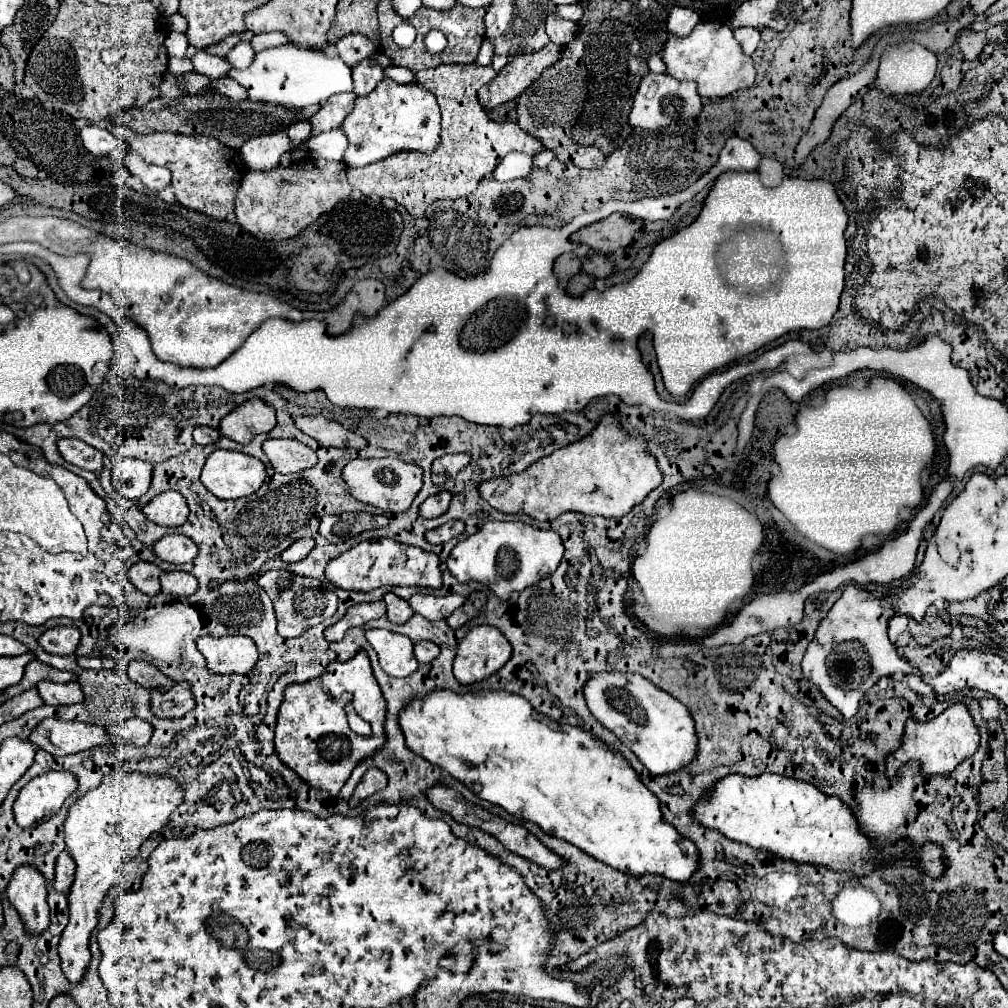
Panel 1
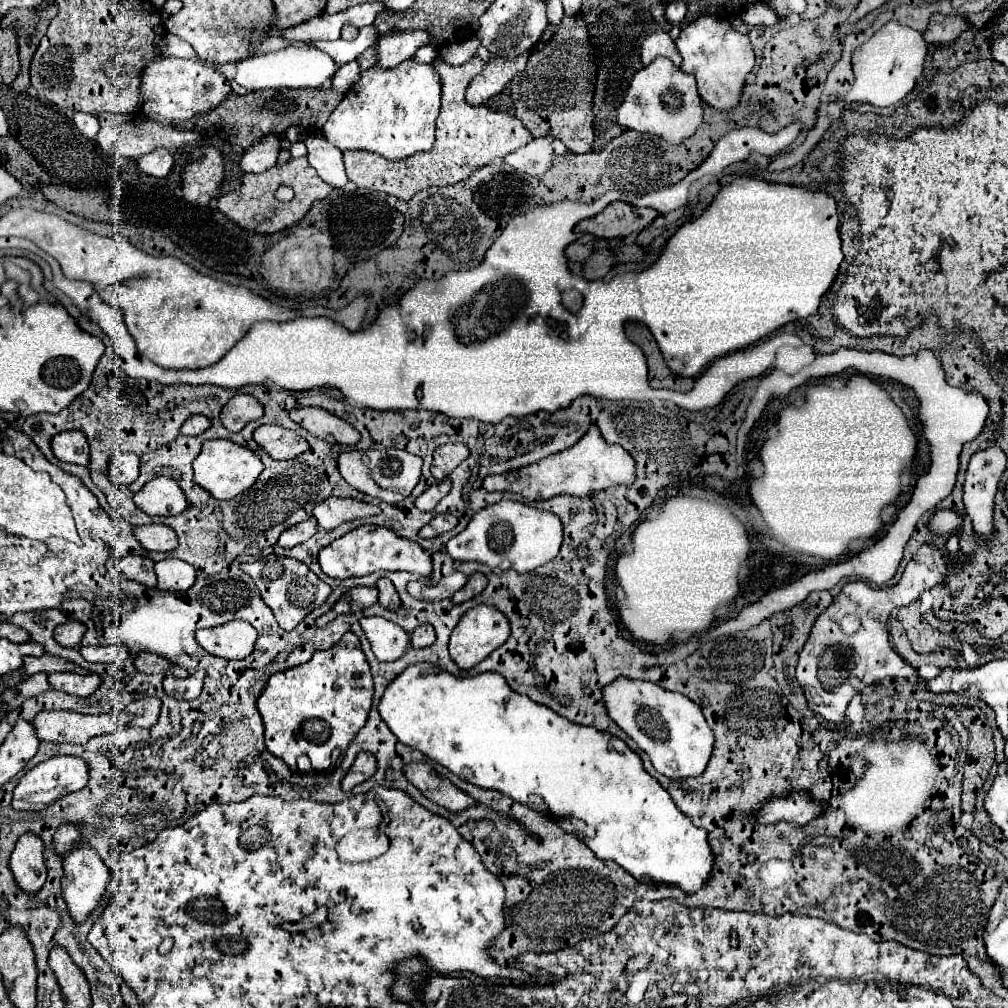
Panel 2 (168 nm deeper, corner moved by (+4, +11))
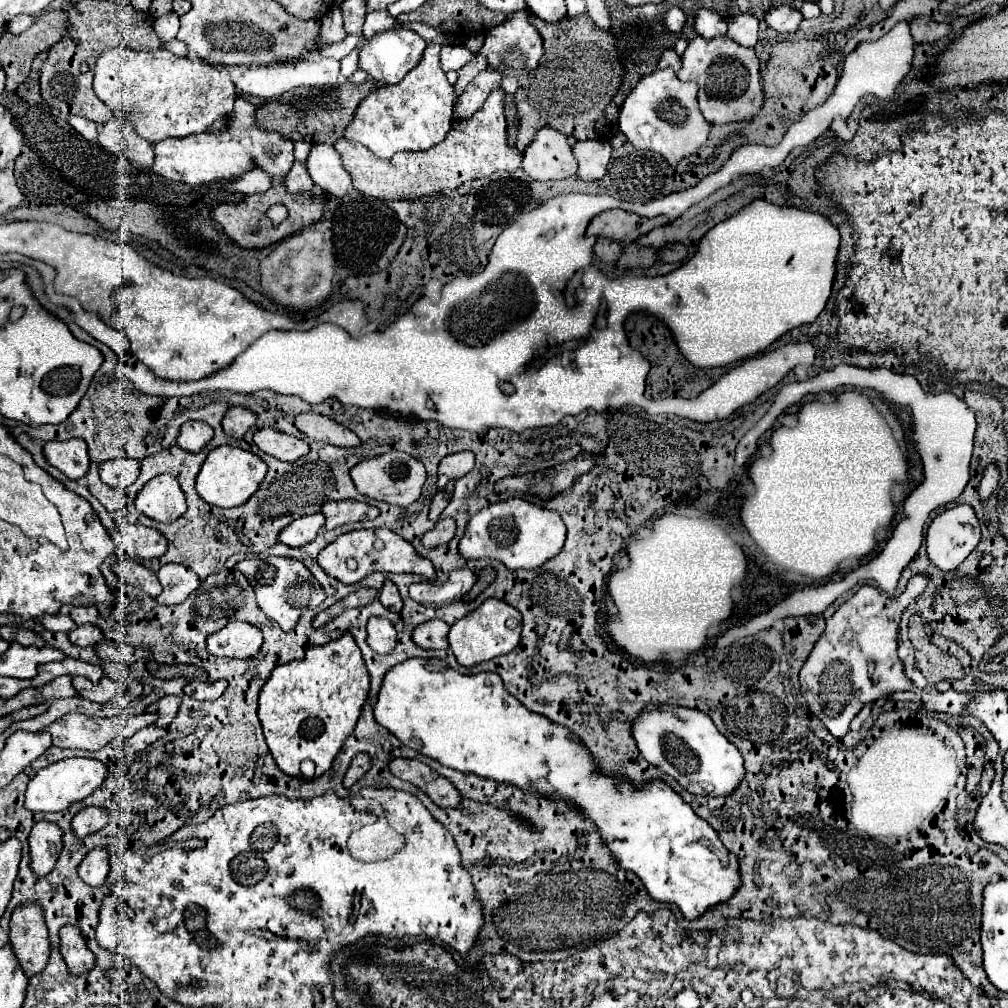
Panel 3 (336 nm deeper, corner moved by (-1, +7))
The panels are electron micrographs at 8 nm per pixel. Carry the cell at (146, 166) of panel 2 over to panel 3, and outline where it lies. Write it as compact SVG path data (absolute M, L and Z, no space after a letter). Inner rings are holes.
M245 98L235 100L231 130L221 130L221 134L193 134L185 138L167 138L157 142L153 172L167 178L187 182L191 186L207 184L221 178L239 178L251 168L261 168L275 176L285 176L293 164L293 142L283 140L277 132L265 132L255 126L255 106Z

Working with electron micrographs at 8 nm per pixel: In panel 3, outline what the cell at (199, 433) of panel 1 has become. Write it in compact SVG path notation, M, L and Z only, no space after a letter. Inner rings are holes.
M185 422L177 436L177 444L183 450L199 452L213 438L213 430L205 422Z

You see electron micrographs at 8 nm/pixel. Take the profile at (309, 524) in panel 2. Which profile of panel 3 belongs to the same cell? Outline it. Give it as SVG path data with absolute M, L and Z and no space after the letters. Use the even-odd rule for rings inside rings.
M321 512L311 514L311 516L303 516L295 522L291 522L281 534L279 534L279 542L291 546L291 548L299 548L305 546L307 542L315 540L315 536L319 534L319 530L325 524L325 516Z

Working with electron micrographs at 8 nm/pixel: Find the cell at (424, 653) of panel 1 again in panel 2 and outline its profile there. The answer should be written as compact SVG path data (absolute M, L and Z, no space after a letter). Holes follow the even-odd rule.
M422 624L418 626L412 634L410 634L410 642L414 648L426 648L426 646L432 646L436 640L436 632L430 624Z

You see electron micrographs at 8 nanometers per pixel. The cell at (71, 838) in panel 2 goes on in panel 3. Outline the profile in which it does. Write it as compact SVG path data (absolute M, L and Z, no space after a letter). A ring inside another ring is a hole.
M83 808L71 822L71 828L73 828L73 834L77 838L83 838L83 836L89 836L89 834L95 834L99 832L109 820L109 814L103 810L103 808Z

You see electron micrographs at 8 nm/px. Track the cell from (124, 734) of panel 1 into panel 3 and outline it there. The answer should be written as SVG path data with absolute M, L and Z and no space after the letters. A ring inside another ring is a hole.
M165 696L157 702L157 722L155 726L167 728L171 724L171 720L175 718L179 710L179 698L177 696Z

